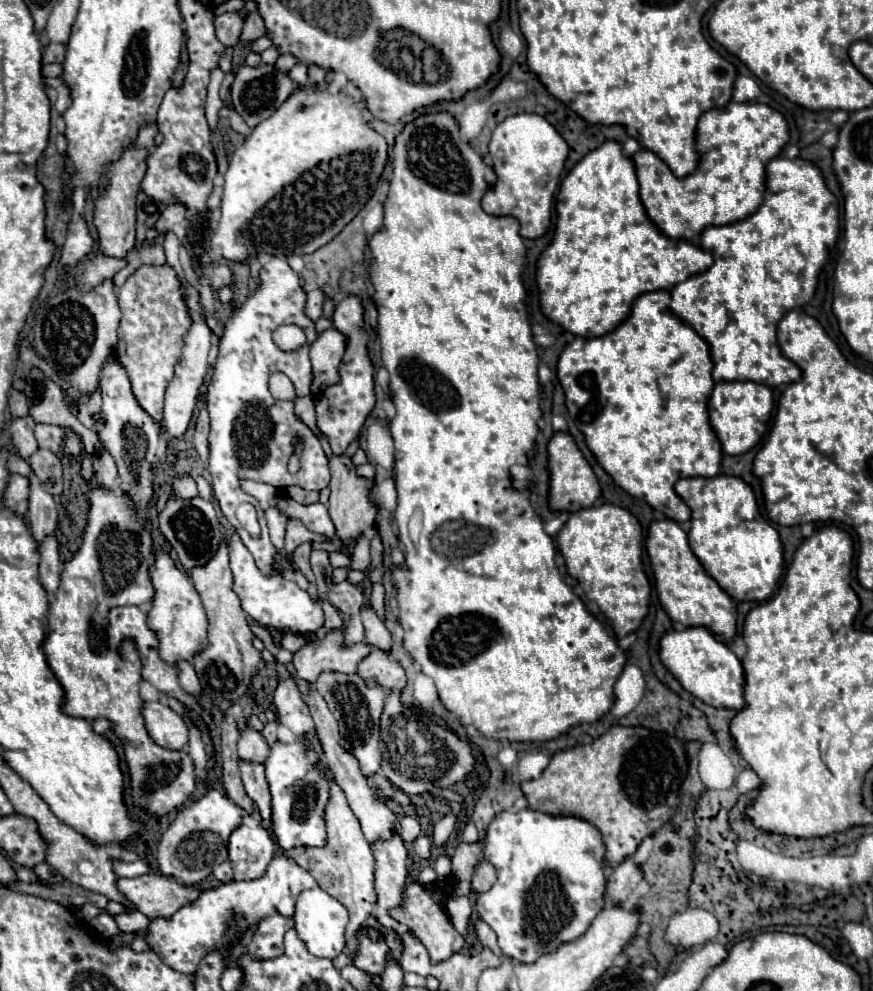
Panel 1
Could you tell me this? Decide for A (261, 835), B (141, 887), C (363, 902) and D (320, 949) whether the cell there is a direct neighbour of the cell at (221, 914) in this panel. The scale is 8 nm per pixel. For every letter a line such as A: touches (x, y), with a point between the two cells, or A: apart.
A: touches (261, 876)
B: touches (178, 907)
C: touches (302, 868)
D: touches (298, 896)

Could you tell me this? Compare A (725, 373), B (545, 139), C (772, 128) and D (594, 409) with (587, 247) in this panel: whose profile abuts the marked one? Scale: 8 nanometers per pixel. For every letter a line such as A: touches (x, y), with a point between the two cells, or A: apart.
A: touches (698, 273)
B: touches (554, 199)
C: touches (648, 215)
D: touches (625, 318)

